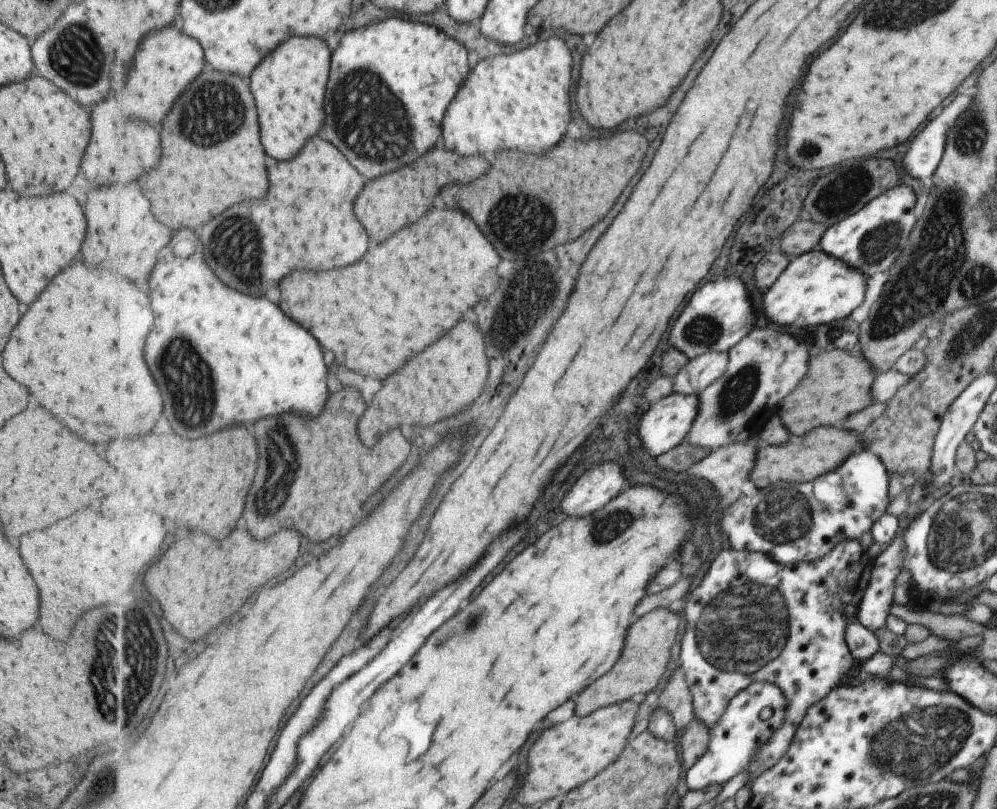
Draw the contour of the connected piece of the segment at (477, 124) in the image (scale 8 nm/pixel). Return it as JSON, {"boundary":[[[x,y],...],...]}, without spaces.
{"boundary":[[[550,38],[549,40],[540,41],[535,46],[516,51],[512,54],[502,54],[496,57],[489,57],[477,64],[471,70],[470,76],[466,80],[459,94],[454,98],[454,102],[447,109],[446,118],[443,125],[444,146],[447,150],[456,152],[462,157],[472,157],[475,155],[483,155],[488,160],[492,160],[499,152],[503,150],[521,150],[521,152],[529,152],[529,154],[545,154],[545,150],[551,150],[557,146],[557,142],[561,142],[567,134],[567,126],[571,122],[571,84],[573,84],[573,54],[567,48],[567,44],[559,38]]]}

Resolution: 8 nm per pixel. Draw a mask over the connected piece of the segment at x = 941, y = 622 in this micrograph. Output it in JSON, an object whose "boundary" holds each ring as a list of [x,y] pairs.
{"boundary":[[[891,604],[889,615],[893,615],[906,624],[920,624],[925,626],[930,634],[949,640],[955,643],[956,641],[964,641],[966,636],[973,636],[981,632],[981,626],[977,623],[968,620],[963,615],[948,615],[940,613],[931,613],[928,611],[914,612],[906,605]]]}

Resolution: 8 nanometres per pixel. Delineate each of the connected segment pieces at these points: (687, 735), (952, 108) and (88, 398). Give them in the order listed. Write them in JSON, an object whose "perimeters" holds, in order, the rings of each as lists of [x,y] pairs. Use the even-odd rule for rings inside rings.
{"perimeters":[[[[695,719],[679,737],[683,765],[687,770],[698,763],[709,750],[710,730],[706,724]]],[[[972,92],[967,94],[957,94],[941,114],[937,114],[931,122],[919,130],[913,140],[909,142],[909,148],[903,156],[902,164],[905,170],[913,178],[917,178],[921,183],[927,178],[931,178],[932,172],[939,164],[949,126],[957,120],[963,110],[967,110],[972,101]]],[[[73,262],[41,292],[41,304],[35,300],[13,328],[3,350],[3,370],[79,438],[93,442],[143,438],[151,434],[163,414],[161,388],[145,360],[145,342],[153,330],[153,322],[149,294],[129,282],[125,274],[117,278],[107,270]],[[107,400],[111,402],[109,408],[103,404]]]]}

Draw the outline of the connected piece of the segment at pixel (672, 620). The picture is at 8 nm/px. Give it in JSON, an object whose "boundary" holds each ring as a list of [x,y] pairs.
{"boundary":[[[665,607],[655,609],[634,622],[627,635],[626,647],[623,649],[618,663],[577,698],[577,714],[589,716],[595,711],[617,704],[617,702],[625,702],[629,698],[633,698],[635,694],[649,694],[651,690],[655,690],[671,662],[679,626],[681,626],[681,616]]]}

